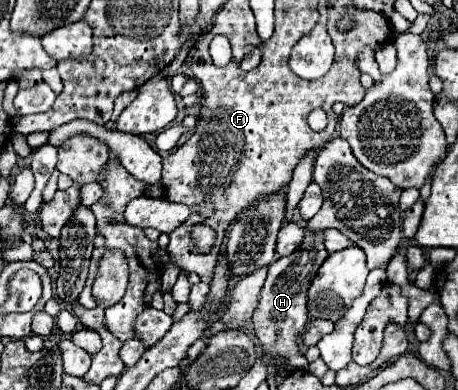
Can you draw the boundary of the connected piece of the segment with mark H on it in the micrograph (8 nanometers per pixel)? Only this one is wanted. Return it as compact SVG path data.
M308 232L304 234L304 240L300 248L296 248L294 254L276 260L274 264L268 266L268 278L264 282L260 302L254 310L252 324L254 324L254 334L264 346L264 354L276 364L284 364L284 368L296 370L296 368L308 368L308 362L304 354L300 352L300 336L308 324L308 310L306 310L306 300L308 300L308 286L314 280L318 268L326 260L328 252L324 248L324 232Z

